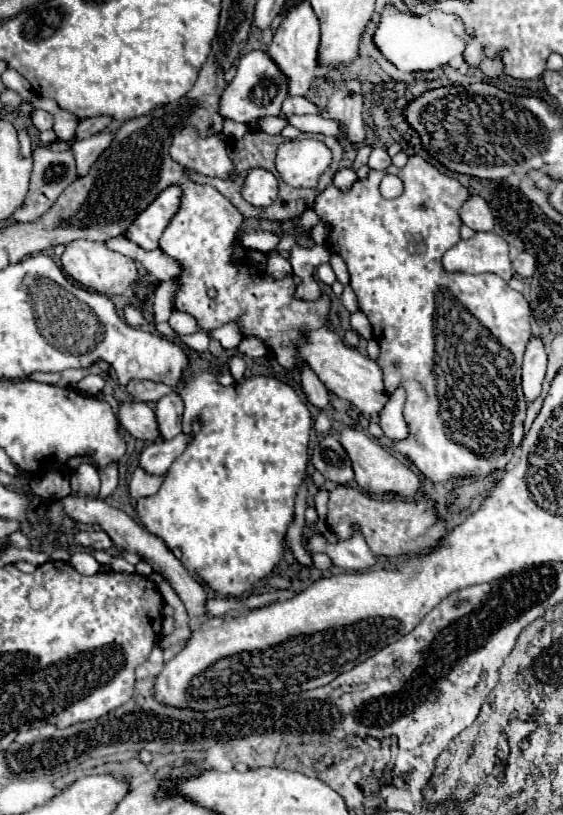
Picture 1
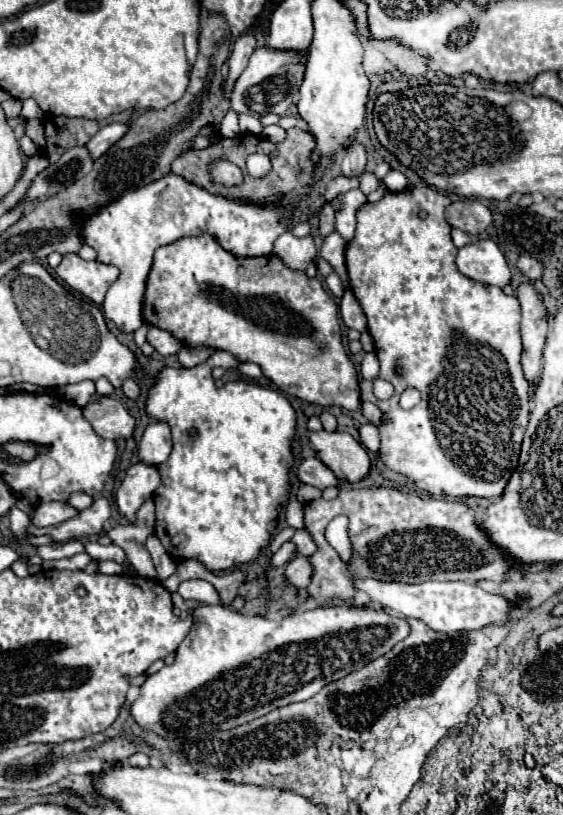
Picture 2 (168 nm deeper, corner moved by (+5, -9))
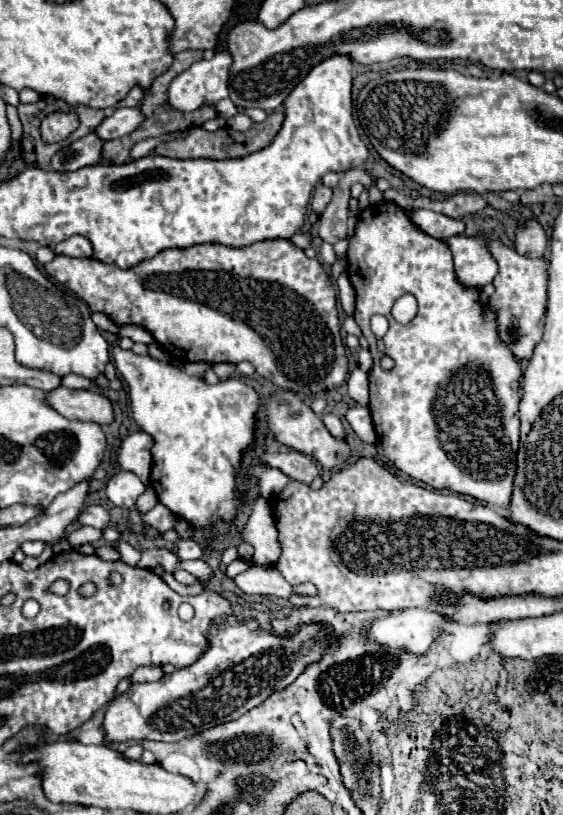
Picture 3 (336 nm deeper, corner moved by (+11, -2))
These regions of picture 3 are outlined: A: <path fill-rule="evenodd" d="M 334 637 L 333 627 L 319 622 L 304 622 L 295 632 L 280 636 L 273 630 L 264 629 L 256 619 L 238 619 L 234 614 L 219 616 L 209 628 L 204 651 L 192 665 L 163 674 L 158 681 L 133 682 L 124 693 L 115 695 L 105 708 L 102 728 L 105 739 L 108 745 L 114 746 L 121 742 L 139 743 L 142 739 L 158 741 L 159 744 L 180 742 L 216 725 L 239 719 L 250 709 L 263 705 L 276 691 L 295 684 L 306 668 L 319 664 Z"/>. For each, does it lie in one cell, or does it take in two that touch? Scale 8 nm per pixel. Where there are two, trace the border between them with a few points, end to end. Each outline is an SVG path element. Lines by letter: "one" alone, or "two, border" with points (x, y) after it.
A: one

